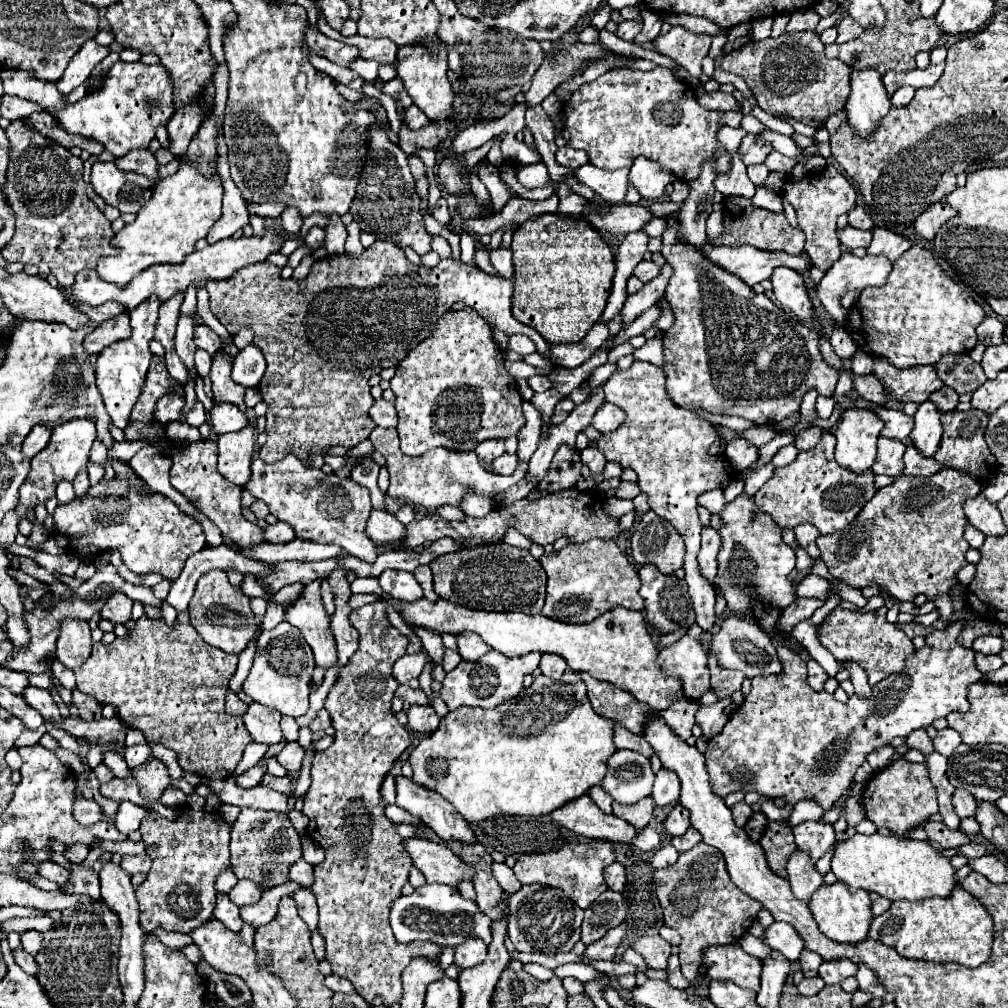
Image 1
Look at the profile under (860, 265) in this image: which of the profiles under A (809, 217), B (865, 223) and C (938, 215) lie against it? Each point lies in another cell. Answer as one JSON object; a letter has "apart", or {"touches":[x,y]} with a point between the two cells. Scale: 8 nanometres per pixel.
{"A":{"touches":[835,261]},"B":"apart","C":"apart"}

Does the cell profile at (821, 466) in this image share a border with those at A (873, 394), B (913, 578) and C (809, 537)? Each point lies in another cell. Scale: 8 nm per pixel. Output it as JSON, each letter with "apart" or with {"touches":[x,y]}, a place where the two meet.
{"A":"apart","B":{"touches":[859,510]},"C":{"touches":[808,523]}}

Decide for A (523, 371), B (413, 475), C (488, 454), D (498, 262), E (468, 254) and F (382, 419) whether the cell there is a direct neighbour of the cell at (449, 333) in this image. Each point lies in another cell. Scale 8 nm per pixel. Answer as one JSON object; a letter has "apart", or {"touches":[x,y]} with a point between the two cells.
{"A":{"touches":[507,372]},"B":{"touches":[426,451]},"C":{"touches":[487,439]},"D":"apart","E":"apart","F":{"touches":[397,415]}}

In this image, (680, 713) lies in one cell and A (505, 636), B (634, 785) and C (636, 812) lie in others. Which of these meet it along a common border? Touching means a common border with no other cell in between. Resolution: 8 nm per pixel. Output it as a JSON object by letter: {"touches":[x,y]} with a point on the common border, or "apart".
{"A":{"touches":[671,702]},"B":"apart","C":"apart"}

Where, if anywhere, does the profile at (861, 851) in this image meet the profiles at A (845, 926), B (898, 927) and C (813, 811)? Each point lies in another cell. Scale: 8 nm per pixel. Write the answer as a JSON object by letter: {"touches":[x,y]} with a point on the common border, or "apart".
{"A":{"touches":[850,889]},"B":{"touches":[926,897]},"C":"apart"}

